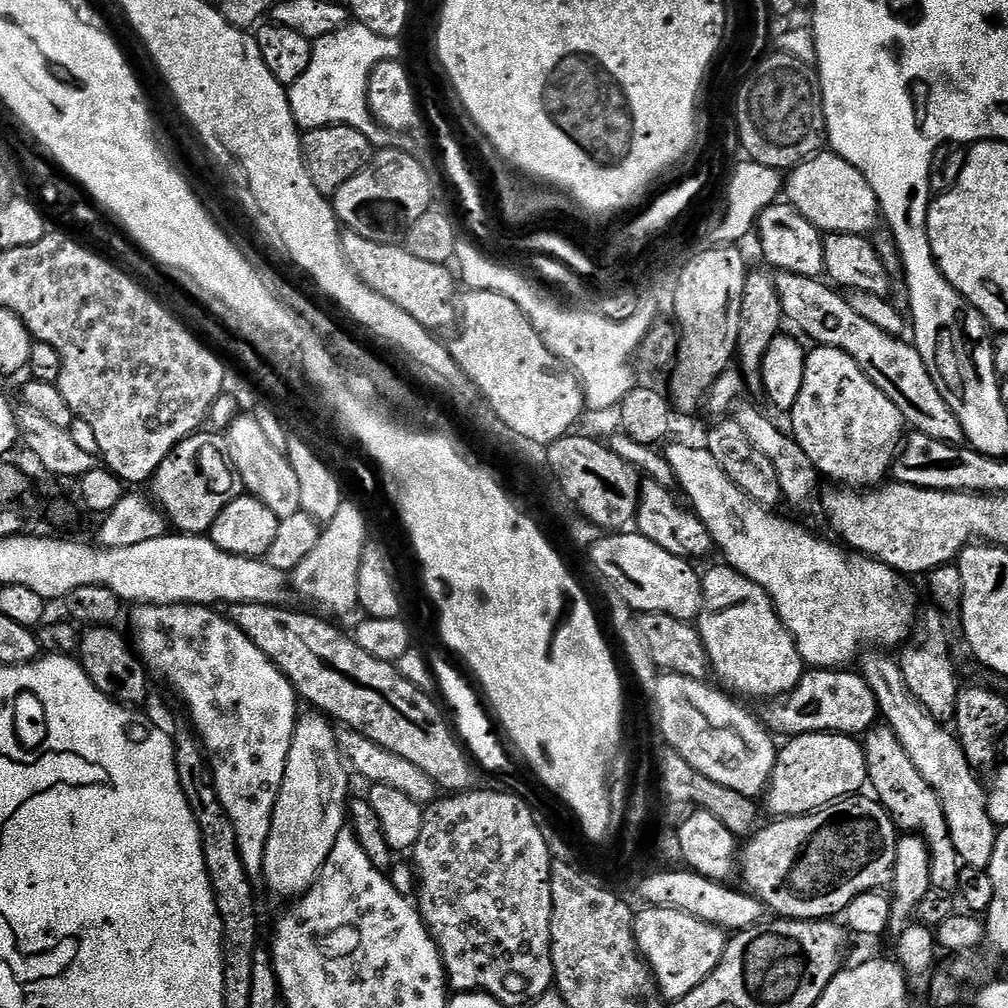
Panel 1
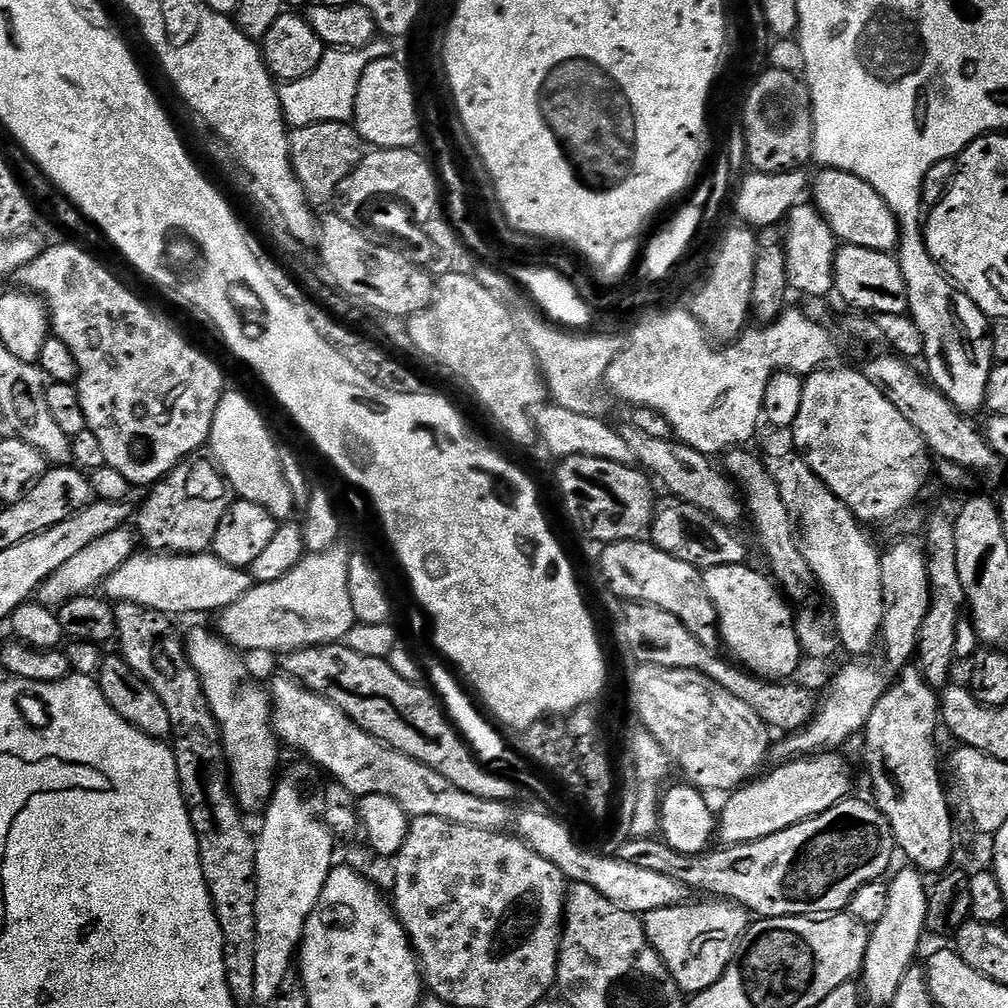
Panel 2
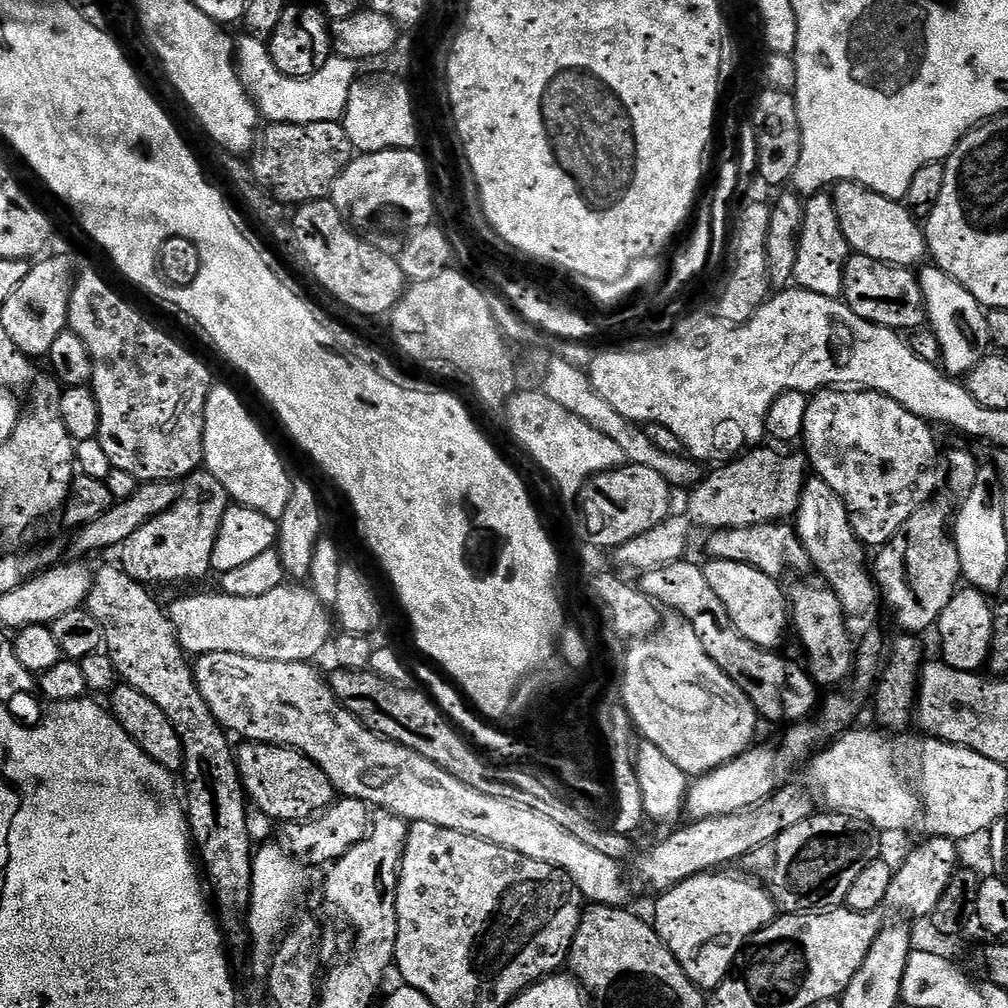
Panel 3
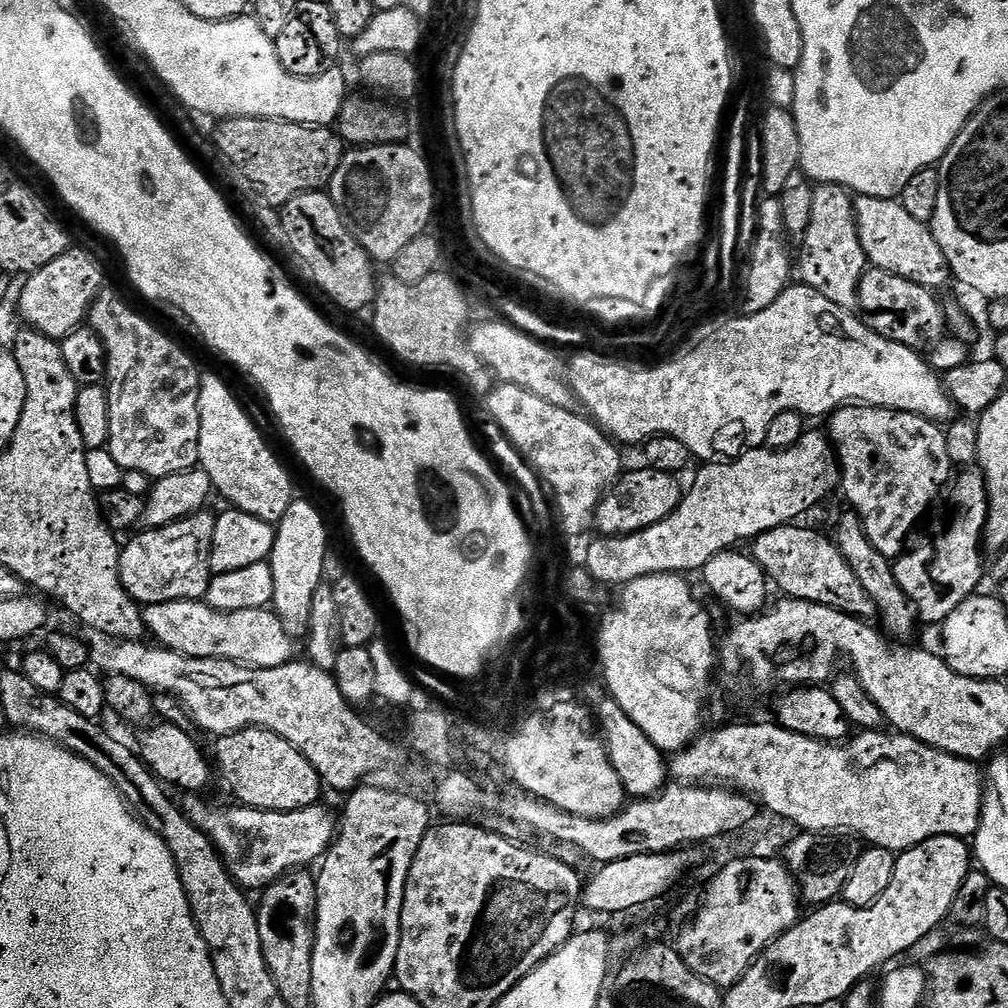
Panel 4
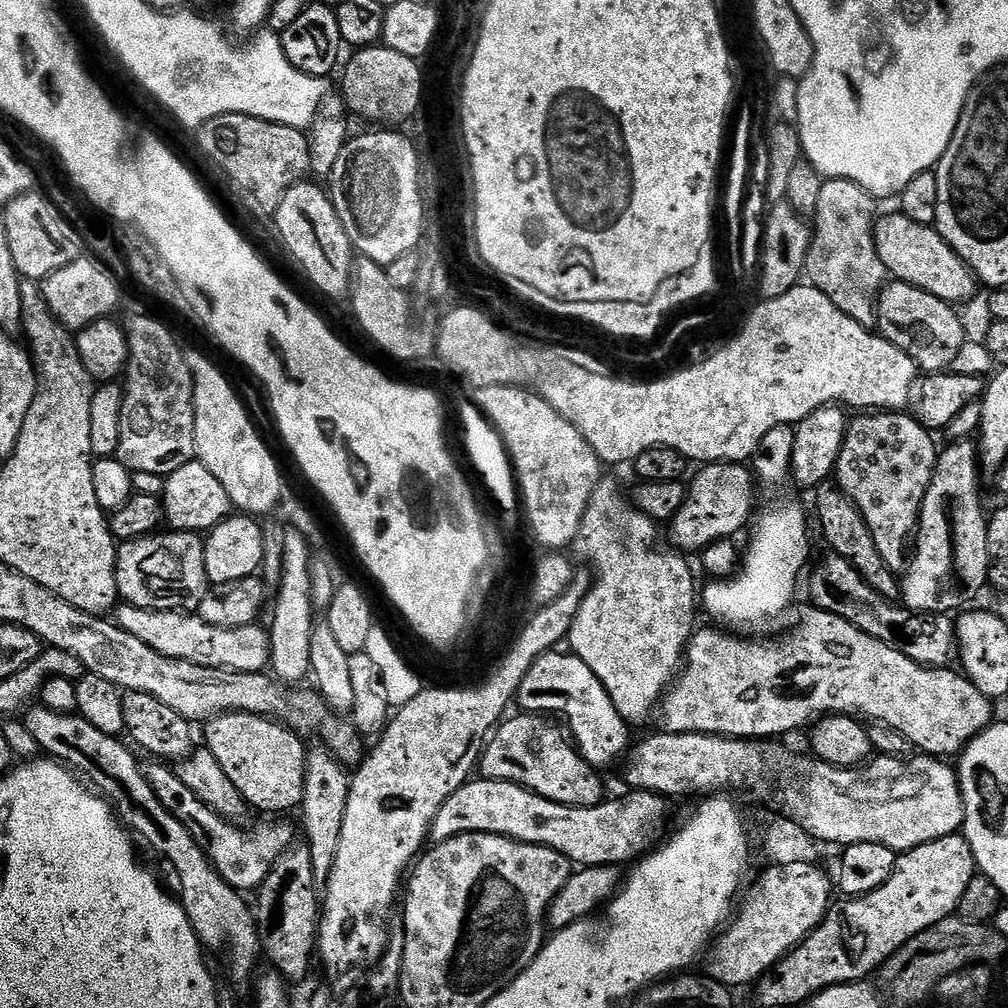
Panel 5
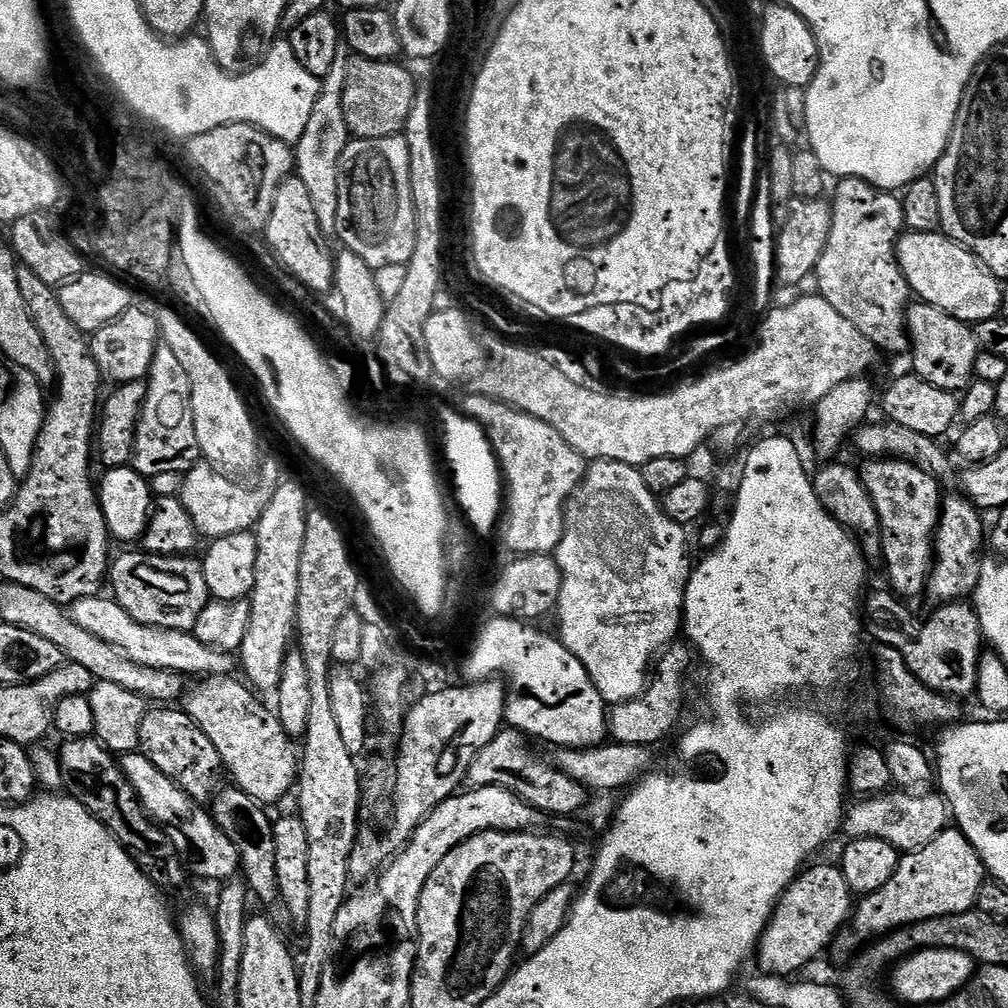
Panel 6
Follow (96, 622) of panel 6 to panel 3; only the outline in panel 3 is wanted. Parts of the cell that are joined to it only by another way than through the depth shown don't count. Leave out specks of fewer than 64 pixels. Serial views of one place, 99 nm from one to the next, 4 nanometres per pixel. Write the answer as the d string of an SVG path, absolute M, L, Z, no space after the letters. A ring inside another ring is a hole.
M296 582L280 584L274 590L270 590L270 594L258 594L258 598L234 598L224 595L219 590L208 592L205 596L184 596L181 600L174 601L172 605L169 603L166 611L172 619L180 645L188 654L225 652L270 662L298 662L299 660L312 662L318 650L334 636L334 630L332 630L334 620L329 609L319 600L311 587L301 586Z

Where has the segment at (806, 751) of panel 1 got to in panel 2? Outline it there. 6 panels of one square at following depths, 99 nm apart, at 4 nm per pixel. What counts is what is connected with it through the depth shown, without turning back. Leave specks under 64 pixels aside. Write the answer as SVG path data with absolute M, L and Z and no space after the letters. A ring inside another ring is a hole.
M825 750L815 754L805 754L799 758L785 760L775 765L769 776L761 775L751 782L735 789L727 797L724 809L718 812L718 836L725 845L745 844L754 842L758 838L766 838L770 834L778 834L778 830L786 830L796 823L812 819L830 810L840 800L845 799L853 790L852 776L848 773L848 764L840 757L841 753L836 750Z

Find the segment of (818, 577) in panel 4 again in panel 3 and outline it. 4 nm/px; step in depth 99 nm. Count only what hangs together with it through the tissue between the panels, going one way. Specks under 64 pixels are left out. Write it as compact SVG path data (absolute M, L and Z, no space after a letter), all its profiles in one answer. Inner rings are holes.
M788 522L755 524L741 528L723 528L712 532L708 540L708 556L713 560L726 562L742 562L742 566L754 566L754 570L762 570L762 574L780 578L783 572L793 568L796 572L804 572L813 567L804 544L800 541L795 527Z

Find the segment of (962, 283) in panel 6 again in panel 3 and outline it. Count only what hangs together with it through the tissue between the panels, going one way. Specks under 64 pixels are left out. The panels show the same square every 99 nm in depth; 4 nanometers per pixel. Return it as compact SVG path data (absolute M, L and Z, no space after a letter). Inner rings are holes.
M855 180L839 181L834 188L834 199L840 225L846 234L846 242L855 255L878 258L878 262L897 264L903 268L919 265L921 263L919 260L928 256L928 241L924 238L921 221L913 216L901 201L886 198L882 194L856 183Z

